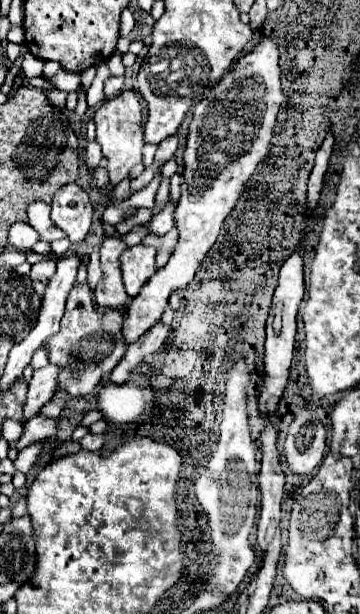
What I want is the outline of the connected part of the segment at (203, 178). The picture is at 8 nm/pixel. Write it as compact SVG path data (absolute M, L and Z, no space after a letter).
M185 148L183 156L183 186L181 198L175 210L175 224L179 228L179 242L169 258L169 262L159 268L153 278L141 288L127 308L123 334L125 342L135 342L151 326L155 326L167 308L169 296L191 284L197 268L201 266L205 254L217 242L219 230L235 206L237 198L243 194L245 172L253 172L253 156L239 156L239 148Z

